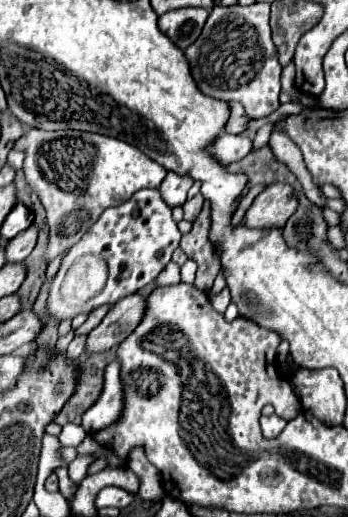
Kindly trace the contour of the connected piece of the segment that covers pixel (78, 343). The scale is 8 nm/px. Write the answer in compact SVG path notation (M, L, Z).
M75 335L75 339L69 343L69 347L67 347L67 357L69 359L77 359L81 353L85 353L85 339L87 339L87 335Z

